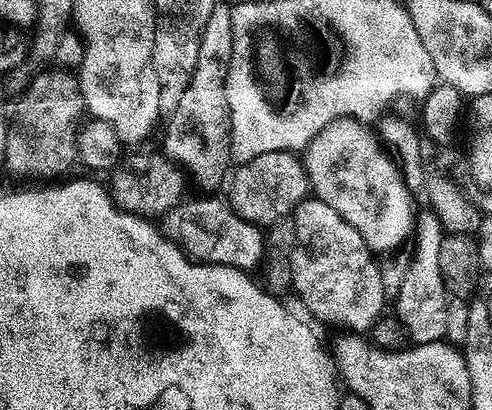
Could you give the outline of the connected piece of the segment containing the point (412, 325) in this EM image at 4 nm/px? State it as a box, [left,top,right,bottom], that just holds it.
[393,208,449,343]

